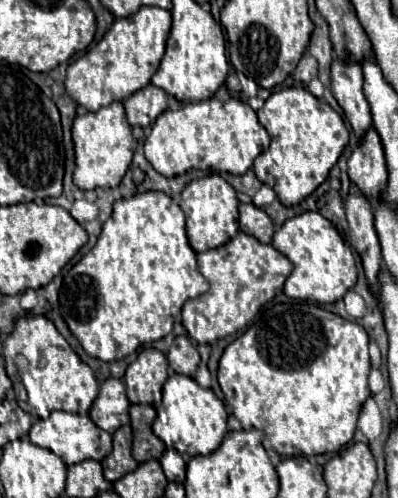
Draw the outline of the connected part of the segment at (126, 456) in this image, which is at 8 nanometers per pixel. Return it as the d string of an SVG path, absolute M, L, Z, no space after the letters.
M121 426L113 434L113 452L101 464L103 464L103 474L109 482L115 482L137 468L137 462L131 456L131 428L129 426Z

